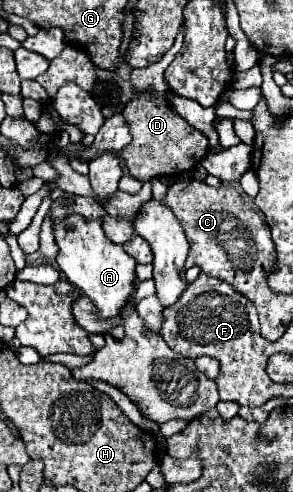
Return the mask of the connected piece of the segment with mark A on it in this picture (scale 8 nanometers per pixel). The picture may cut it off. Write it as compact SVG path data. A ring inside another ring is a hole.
M69 215L55 227L55 241L59 245L57 267L63 271L65 279L87 295L97 307L97 315L103 321L121 317L121 309L137 291L135 265L137 261L123 251L121 245L109 241L103 231L101 219L85 219L81 215Z

